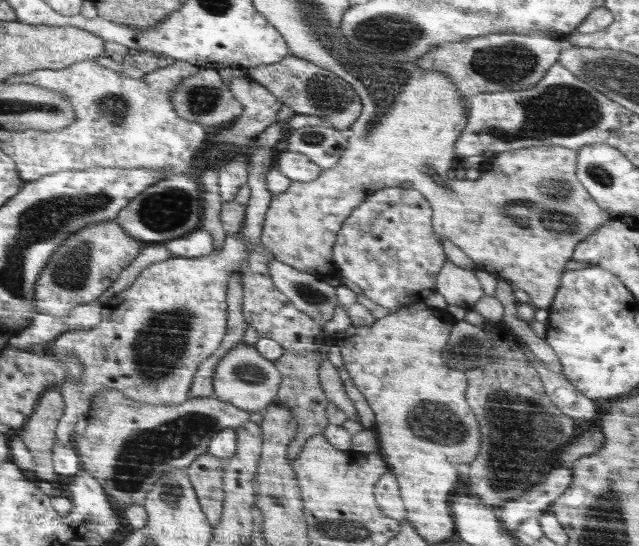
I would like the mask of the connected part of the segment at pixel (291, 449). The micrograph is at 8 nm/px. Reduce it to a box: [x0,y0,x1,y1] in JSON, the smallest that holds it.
[274,352,329,464]

